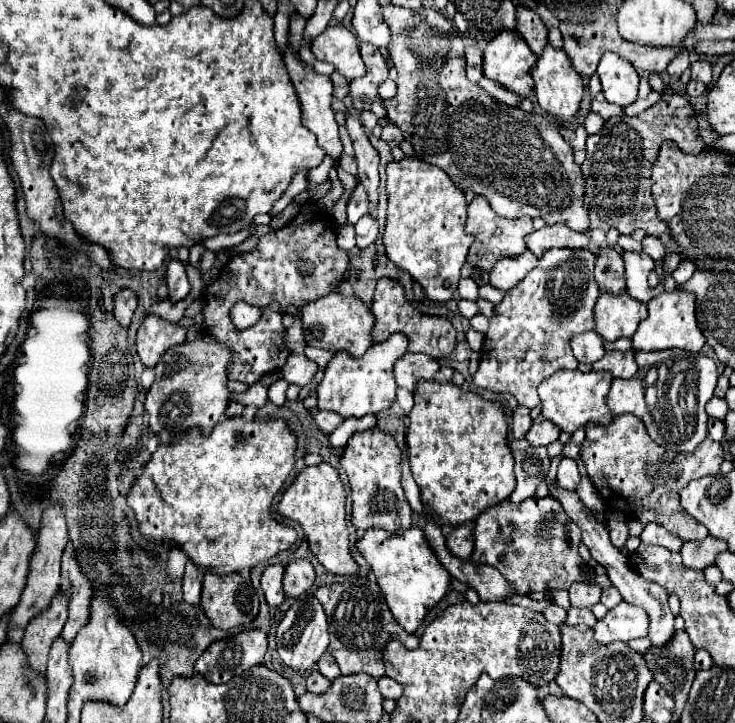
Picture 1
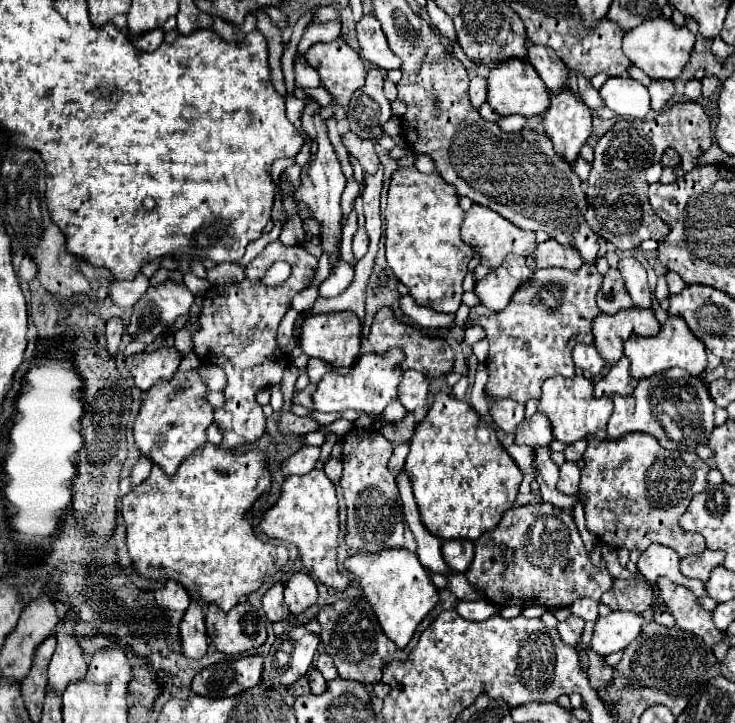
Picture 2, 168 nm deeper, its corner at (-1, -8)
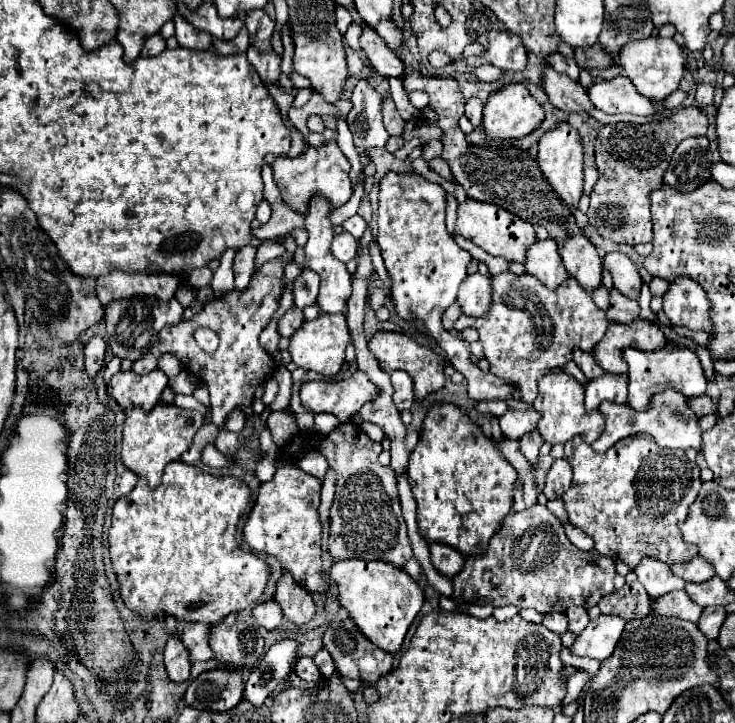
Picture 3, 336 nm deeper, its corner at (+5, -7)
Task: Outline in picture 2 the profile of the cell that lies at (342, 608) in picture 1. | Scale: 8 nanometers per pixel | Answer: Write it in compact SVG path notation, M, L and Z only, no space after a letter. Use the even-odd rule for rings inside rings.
M346 598L336 600L334 604L322 606L318 616L320 624L320 638L322 648L326 654L332 656L338 674L346 680L356 680L362 684L376 684L380 682L380 670L392 660L406 660L408 654L400 650L380 628L378 618L366 598Z

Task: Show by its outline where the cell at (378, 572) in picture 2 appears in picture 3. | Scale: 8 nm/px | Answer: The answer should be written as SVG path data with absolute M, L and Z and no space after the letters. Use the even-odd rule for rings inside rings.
M346 559L336 561L330 569L330 579L338 587L338 601L348 611L350 619L356 623L358 631L364 633L374 645L388 653L396 653L402 641L424 605L424 593L418 583L394 565L382 561L358 561Z

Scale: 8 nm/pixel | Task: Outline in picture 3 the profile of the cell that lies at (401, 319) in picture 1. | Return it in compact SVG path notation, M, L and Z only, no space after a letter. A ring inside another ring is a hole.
M380 331L380 333L376 333L370 339L368 347L374 353L374 357L378 359L382 371L392 373L392 371L400 369L400 371L406 371L412 377L412 381L414 381L414 395L416 395L418 401L422 401L428 393L442 389L444 383L446 383L446 377L444 377L444 365L446 365L446 361L444 361L444 357L440 357L434 351L430 351L428 347L418 345L414 339L410 339L410 337L402 335L402 333Z

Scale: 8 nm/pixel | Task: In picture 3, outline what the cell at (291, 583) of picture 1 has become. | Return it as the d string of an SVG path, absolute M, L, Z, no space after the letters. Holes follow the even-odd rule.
M284 573L276 585L274 599L278 601L282 615L294 625L304 625L316 615L314 599L300 585L294 585L294 579Z

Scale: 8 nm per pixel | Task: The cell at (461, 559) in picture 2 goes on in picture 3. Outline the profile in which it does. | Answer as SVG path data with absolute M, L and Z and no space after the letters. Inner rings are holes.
M430 543L430 561L432 567L446 577L454 577L464 565L464 557L456 549L438 543Z

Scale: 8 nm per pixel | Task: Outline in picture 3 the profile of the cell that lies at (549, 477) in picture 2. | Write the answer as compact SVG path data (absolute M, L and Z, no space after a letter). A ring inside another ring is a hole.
M532 431L532 433L526 433L526 435L520 439L520 449L522 449L522 453L528 457L528 461L536 461L542 443L544 443L544 439L540 437L540 433L538 433L538 431Z

